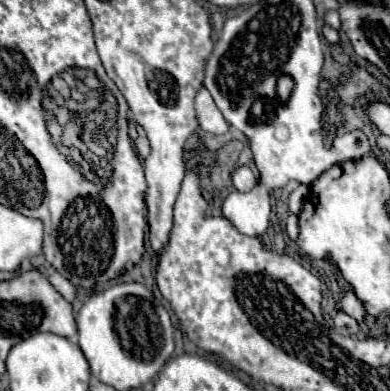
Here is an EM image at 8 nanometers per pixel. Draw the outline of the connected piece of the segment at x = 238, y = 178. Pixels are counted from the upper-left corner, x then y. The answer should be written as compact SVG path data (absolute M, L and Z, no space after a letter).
M242 165L242 167L238 167L236 171L234 171L234 175L232 175L232 183L234 183L234 187L238 189L238 191L250 191L254 185L256 185L256 175L246 167L246 165Z

